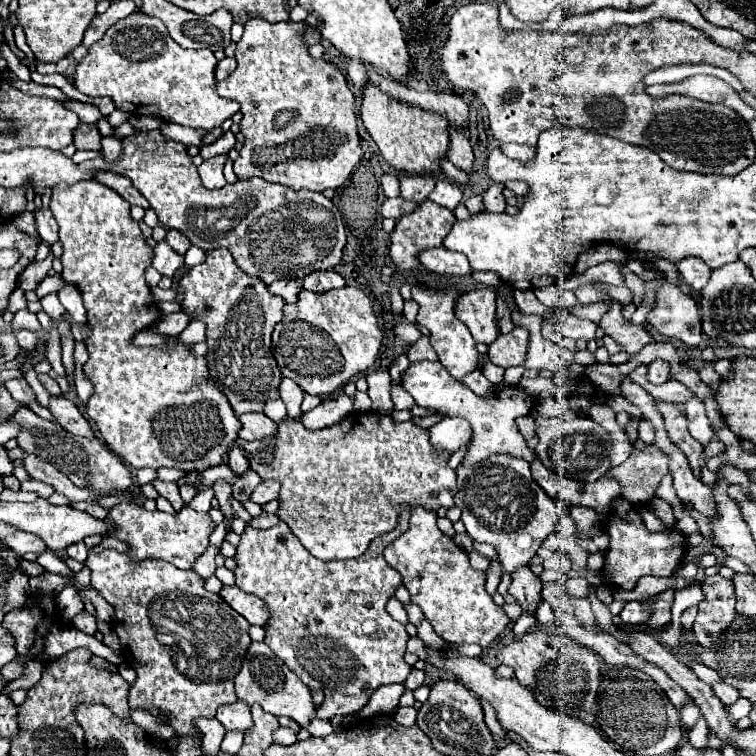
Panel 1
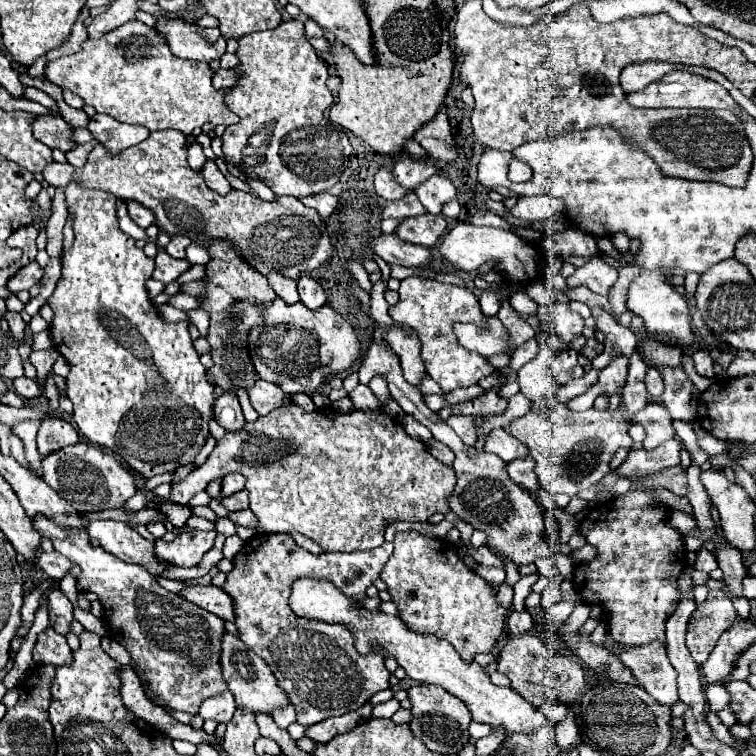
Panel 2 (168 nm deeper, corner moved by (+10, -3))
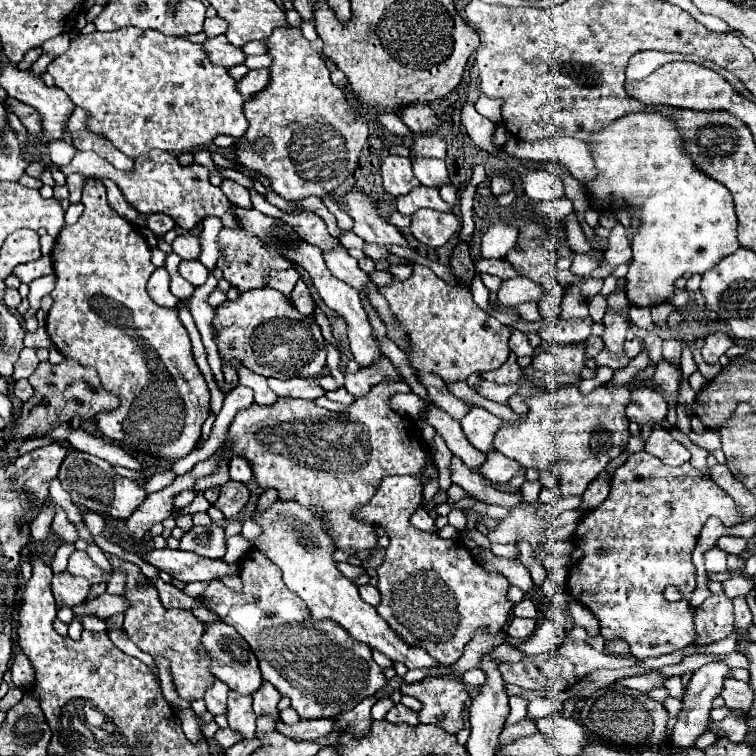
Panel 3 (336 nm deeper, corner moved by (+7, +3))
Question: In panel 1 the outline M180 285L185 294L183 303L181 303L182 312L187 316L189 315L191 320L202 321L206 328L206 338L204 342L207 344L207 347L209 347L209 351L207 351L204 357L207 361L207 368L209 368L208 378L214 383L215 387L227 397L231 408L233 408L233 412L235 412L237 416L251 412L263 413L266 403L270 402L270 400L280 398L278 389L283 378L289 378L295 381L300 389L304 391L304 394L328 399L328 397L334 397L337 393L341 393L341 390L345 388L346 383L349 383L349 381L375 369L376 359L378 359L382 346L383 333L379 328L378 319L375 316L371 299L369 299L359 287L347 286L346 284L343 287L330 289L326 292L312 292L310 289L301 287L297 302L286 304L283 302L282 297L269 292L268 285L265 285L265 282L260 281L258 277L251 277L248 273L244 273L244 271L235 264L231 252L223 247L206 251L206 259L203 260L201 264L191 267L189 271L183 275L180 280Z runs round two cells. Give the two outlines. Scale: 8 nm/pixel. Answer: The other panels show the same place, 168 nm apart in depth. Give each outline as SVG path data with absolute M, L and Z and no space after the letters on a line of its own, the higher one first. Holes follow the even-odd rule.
M220 247L206 251L206 259L194 265L180 280L184 291L182 312L191 320L202 321L206 328L205 343L209 351L204 356L209 368L209 380L227 397L237 416L251 412L263 413L266 403L279 399L279 385L283 380L281 370L272 352L272 334L275 325L283 318L286 303L283 298L269 292L268 285L258 277L244 273L233 260L231 252Z
M346 284L326 292L312 292L310 289L301 287L297 302L286 304L283 313L283 318L275 325L272 334L273 357L277 361L283 378L295 381L304 394L322 399L334 397L337 393L341 393L346 383L375 369L383 333L379 328L371 299L359 287Z

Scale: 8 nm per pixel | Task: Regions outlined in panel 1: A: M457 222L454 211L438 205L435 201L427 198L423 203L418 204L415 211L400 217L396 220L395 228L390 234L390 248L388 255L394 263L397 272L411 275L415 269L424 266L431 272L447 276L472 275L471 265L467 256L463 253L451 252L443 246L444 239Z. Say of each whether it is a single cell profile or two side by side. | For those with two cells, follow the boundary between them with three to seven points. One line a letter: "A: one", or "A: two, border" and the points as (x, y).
A: two, border (442, 245), (425, 248), (418, 255), (418, 261), (422, 265)

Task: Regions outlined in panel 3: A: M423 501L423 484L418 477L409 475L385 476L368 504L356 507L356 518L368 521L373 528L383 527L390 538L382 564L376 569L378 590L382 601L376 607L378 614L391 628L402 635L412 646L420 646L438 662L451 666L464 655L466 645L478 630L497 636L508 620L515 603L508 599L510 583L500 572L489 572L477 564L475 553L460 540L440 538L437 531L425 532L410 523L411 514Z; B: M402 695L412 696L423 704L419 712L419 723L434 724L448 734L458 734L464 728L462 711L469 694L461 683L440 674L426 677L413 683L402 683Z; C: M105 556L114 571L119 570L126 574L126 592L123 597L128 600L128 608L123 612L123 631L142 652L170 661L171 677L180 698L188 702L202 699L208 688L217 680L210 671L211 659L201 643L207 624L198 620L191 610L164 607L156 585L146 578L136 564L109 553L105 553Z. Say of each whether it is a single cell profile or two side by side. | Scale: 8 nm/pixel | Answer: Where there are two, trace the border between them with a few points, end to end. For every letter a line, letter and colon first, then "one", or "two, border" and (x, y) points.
A: one
B: one
C: one

